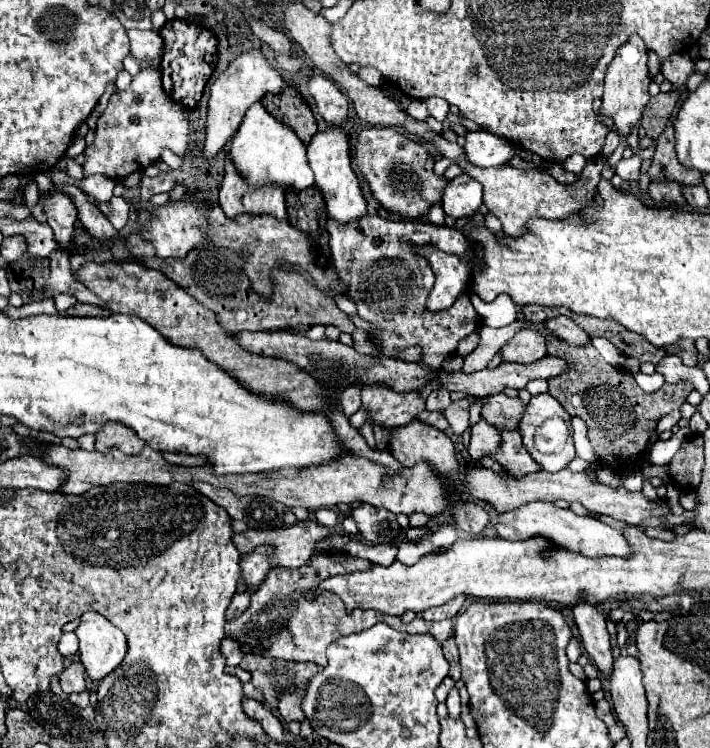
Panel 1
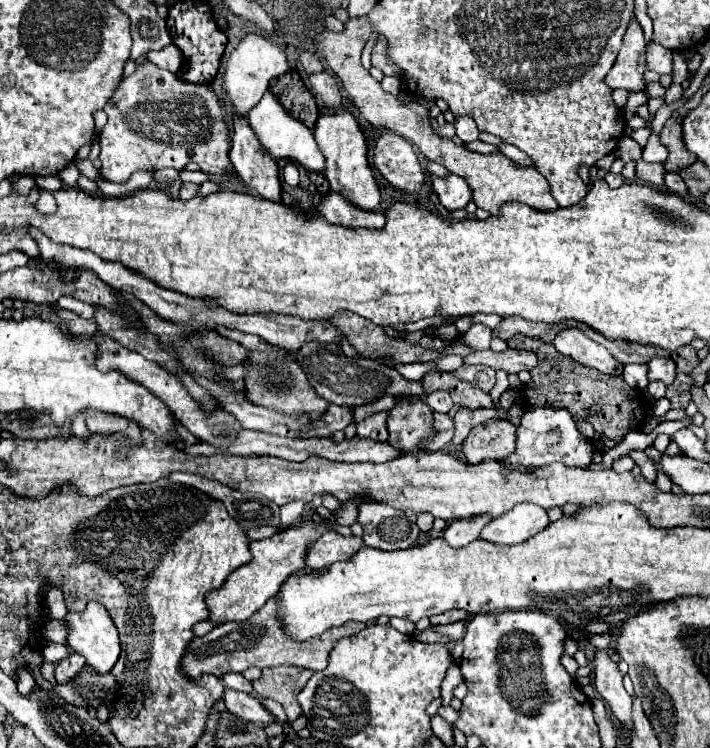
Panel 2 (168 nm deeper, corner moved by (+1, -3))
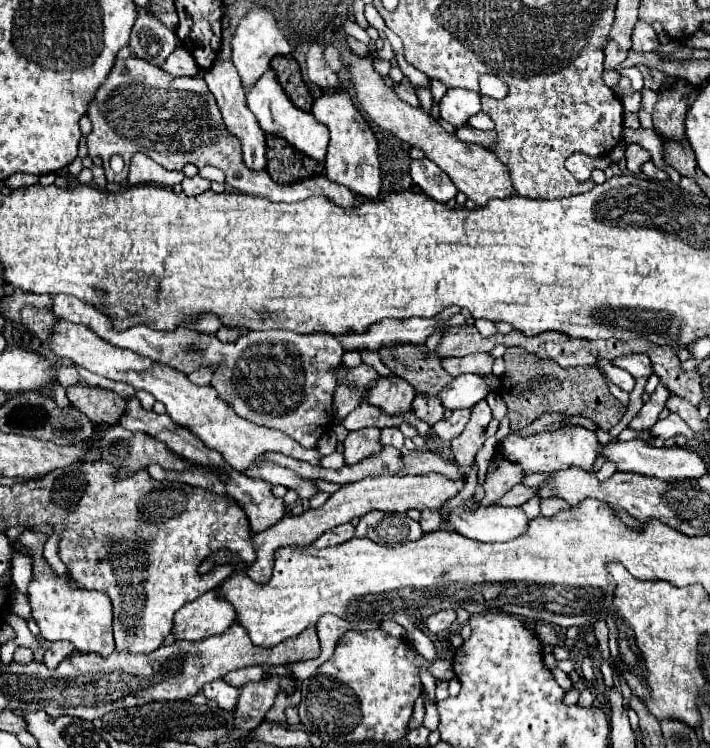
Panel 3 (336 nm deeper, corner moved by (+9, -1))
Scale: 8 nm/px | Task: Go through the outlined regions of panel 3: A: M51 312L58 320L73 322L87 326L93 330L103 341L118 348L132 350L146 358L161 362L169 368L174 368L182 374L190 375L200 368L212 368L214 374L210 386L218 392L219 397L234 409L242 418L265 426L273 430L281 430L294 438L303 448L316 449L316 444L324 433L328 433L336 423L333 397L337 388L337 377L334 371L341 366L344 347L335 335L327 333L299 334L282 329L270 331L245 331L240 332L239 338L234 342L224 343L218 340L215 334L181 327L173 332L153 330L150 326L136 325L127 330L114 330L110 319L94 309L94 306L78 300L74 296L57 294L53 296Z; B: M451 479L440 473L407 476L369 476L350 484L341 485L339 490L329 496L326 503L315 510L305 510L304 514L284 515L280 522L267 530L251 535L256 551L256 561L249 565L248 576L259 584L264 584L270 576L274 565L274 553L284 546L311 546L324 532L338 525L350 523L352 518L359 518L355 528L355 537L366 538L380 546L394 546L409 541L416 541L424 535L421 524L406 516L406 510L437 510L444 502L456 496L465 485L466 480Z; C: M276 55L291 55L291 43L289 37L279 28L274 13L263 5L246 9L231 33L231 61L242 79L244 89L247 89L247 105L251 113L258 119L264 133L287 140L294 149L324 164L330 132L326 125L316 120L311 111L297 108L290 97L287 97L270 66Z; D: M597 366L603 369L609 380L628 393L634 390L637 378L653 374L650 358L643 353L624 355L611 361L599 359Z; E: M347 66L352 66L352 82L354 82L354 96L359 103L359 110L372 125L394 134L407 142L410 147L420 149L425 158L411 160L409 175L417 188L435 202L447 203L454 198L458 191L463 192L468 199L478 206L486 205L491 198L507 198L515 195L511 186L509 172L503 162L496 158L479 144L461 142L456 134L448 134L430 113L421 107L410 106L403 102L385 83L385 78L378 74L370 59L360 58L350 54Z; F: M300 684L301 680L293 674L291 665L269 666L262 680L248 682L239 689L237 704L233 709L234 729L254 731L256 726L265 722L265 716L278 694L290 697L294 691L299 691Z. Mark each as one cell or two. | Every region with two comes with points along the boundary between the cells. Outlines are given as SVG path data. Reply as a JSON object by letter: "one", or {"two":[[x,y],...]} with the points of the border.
{"A":"one","B":{"two":[[405,512],[370,510],[359,518]]},"C":{"two":[[270,69],[258,79],[247,89]]},"D":{"two":[[610,362],[618,367],[622,367],[636,378]]},"E":{"two":[[425,158],[431,159],[459,190]]},"F":"one"}

